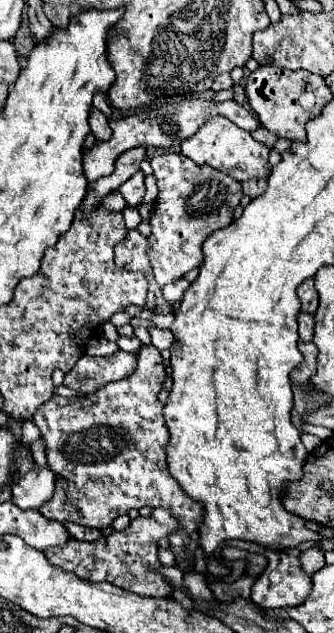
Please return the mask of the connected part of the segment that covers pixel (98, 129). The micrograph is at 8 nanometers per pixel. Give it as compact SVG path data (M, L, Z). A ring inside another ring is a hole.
M97 109L91 111L91 115L89 115L89 125L91 125L91 133L95 135L97 141L107 141L107 139L111 137L109 121L107 121L107 117L105 117L101 111L97 111Z

